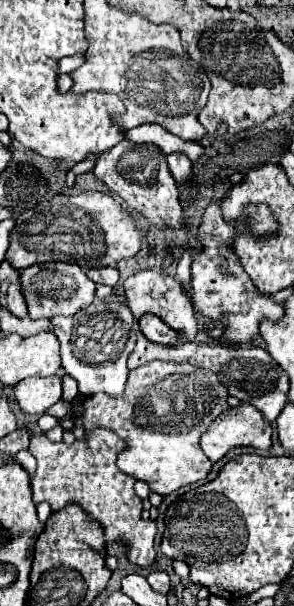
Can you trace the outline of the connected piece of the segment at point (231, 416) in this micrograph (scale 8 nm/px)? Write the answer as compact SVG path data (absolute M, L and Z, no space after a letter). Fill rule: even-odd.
M243 404L221 414L221 418L209 426L205 438L201 438L201 446L205 456L209 456L211 462L217 462L231 448L239 446L269 450L273 444L271 434L273 428L269 420L265 420L255 406Z

